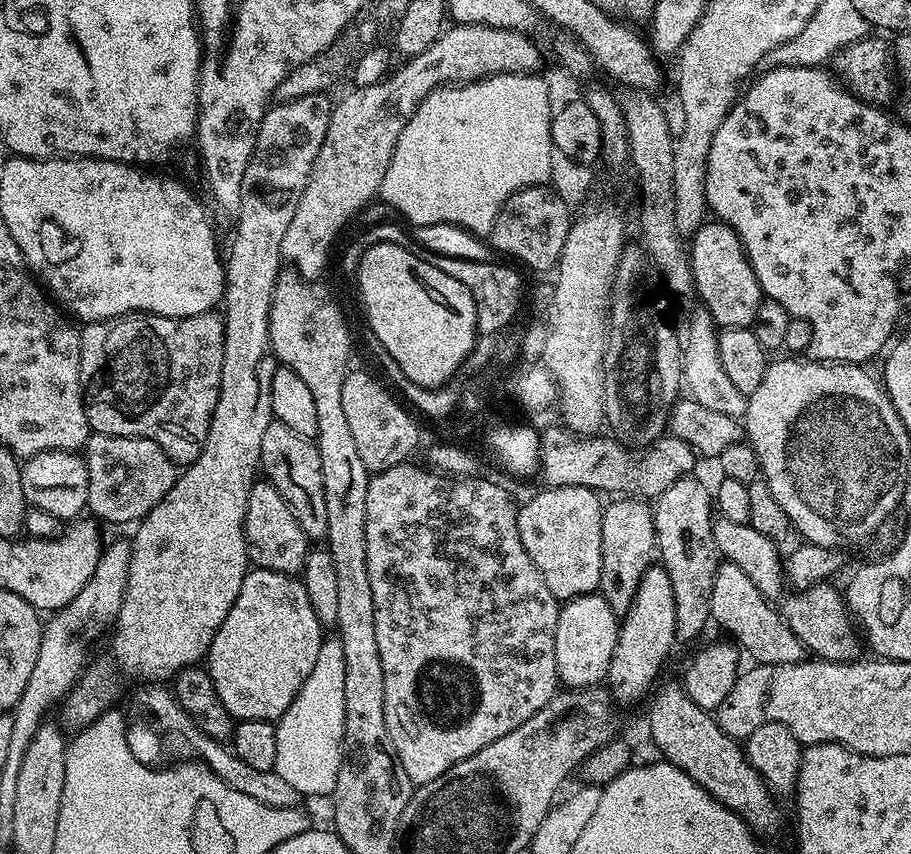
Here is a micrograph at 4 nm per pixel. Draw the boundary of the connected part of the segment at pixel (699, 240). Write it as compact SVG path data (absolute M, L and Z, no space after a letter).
M704 222L693 233L692 250L690 248L690 263L692 266L692 282L695 295L700 295L699 302L712 315L720 328L746 328L756 319L756 311L762 307L760 283L750 266L748 256L740 241L740 235L729 224L719 222Z

